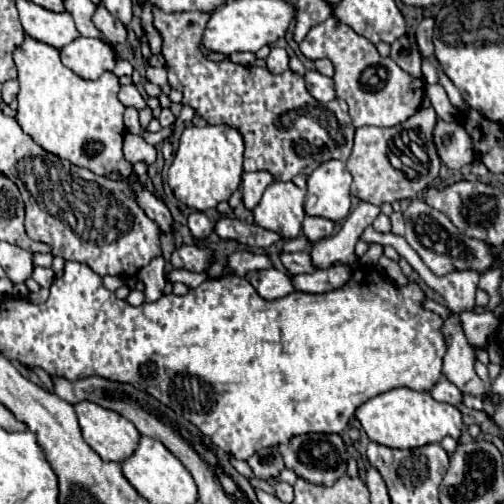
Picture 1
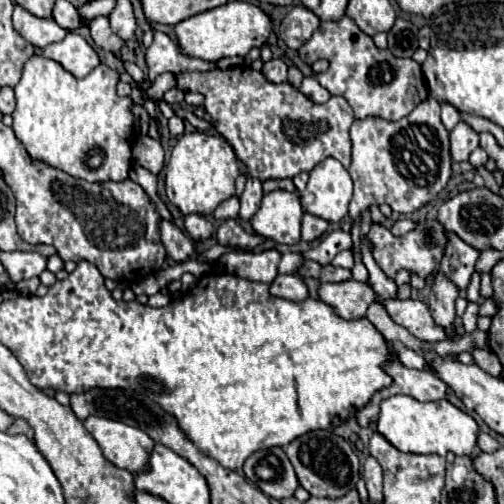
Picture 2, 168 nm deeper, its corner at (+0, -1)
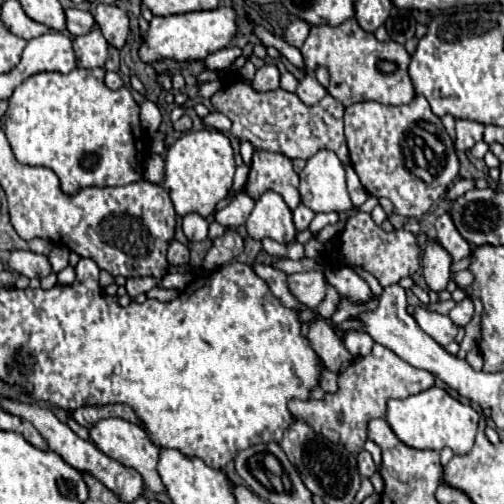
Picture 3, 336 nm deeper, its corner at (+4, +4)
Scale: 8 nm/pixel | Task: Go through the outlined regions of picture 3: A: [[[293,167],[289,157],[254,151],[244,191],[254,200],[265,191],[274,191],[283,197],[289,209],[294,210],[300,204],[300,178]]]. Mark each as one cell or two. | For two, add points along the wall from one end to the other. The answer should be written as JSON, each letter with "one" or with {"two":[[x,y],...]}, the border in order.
{"A":"one"}

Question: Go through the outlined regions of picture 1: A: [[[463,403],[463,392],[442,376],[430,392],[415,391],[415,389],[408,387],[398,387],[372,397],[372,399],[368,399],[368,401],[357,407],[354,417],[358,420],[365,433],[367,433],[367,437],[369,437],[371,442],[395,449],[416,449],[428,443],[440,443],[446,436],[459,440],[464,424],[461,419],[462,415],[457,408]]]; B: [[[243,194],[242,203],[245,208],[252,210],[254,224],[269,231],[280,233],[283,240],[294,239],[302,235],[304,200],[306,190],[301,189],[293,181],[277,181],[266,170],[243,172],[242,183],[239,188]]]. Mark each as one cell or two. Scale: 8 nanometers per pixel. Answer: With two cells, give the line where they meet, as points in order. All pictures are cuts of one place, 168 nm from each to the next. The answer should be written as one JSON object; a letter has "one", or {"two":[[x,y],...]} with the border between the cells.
{"A":{"two":[[430,392],[436,400],[447,402],[457,407]]},"B":{"two":[[274,180],[264,189],[252,210]]}}

